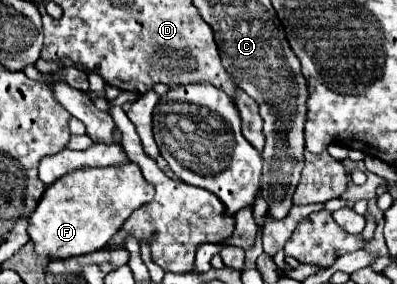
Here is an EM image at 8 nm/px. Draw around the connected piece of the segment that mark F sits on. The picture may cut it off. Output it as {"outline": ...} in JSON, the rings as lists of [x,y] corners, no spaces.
{"outline":[[[134,163],[120,165],[120,167],[94,167],[94,169],[84,167],[74,173],[68,173],[46,187],[38,207],[28,219],[28,235],[34,243],[34,253],[50,259],[68,259],[68,257],[98,251],[106,247],[110,237],[124,225],[126,217],[130,217],[132,211],[136,211],[140,205],[152,199],[154,199],[154,187],[142,177],[140,167]]]}

